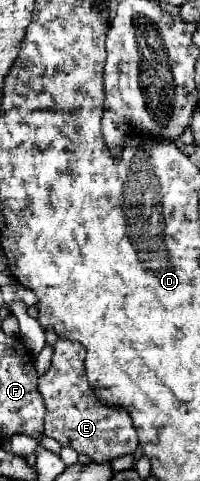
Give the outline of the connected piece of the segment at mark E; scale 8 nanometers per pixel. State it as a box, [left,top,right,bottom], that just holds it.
[38,338,138,462]

